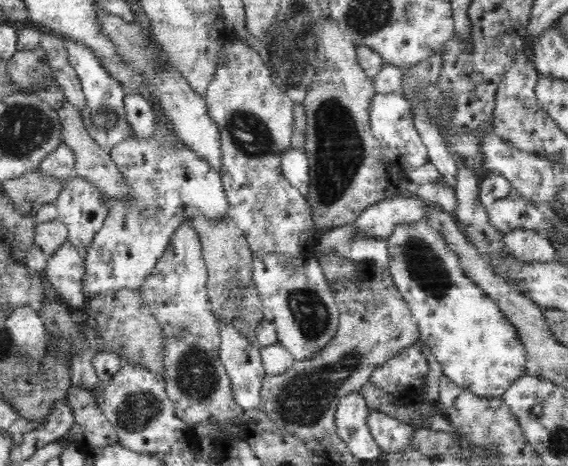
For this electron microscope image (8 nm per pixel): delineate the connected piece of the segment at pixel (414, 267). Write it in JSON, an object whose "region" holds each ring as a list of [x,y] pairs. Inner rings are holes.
{"region":[[[420,220],[413,224],[397,225],[387,239],[389,272],[393,282],[403,295],[412,316],[416,318],[420,340],[430,348],[442,366],[443,374],[459,388],[477,396],[502,398],[506,390],[526,371],[526,348],[516,328],[504,316],[496,301],[488,297],[468,278],[460,266],[458,254],[448,246],[446,238],[432,224],[432,220]]]}

